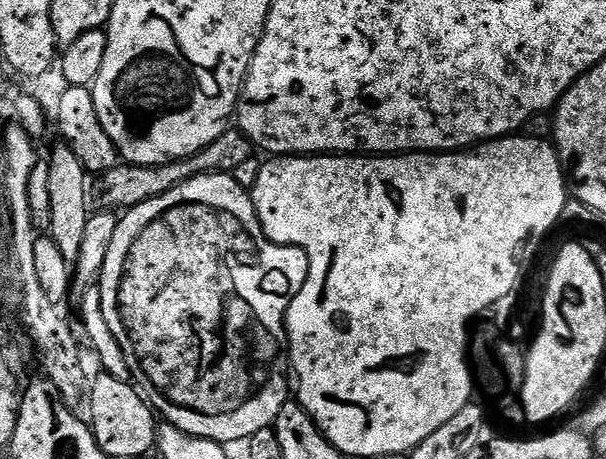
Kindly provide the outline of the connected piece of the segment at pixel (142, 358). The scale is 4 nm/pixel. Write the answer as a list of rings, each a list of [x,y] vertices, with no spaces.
[[[200,174],[198,178],[171,188],[171,192],[141,202],[120,215],[115,228],[115,240],[111,240],[111,248],[107,248],[107,260],[99,279],[103,320],[107,320],[115,340],[119,340],[119,348],[123,348],[123,356],[129,365],[129,373],[136,389],[160,417],[161,414],[165,417],[162,419],[168,425],[177,426],[183,433],[196,438],[209,438],[212,442],[244,443],[255,432],[270,429],[277,421],[279,408],[290,401],[291,363],[287,349],[289,336],[285,332],[285,314],[293,297],[303,288],[308,275],[309,257],[304,250],[298,246],[280,246],[263,232],[248,189],[227,174]]]

